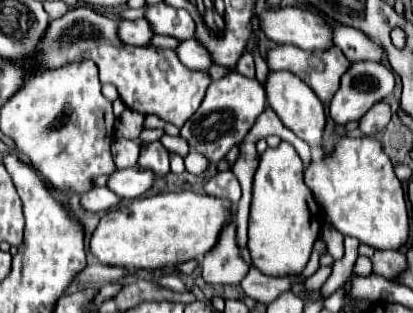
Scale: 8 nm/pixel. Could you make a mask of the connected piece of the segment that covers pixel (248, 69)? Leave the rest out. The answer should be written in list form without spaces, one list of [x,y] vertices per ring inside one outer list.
[[[245,51],[245,55],[241,55],[241,59],[237,61],[237,71],[245,77],[255,77],[255,63],[251,51]]]

